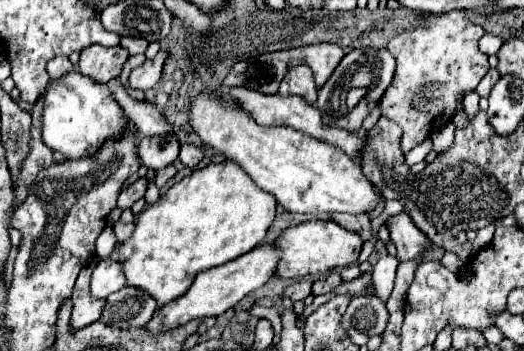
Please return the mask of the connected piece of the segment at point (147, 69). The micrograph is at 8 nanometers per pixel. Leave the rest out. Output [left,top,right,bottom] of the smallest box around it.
[130,50,168,90]

